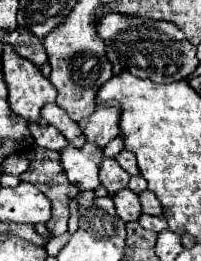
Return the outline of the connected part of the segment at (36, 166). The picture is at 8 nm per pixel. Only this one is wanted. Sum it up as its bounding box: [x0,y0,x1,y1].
[21,161,79,235]

